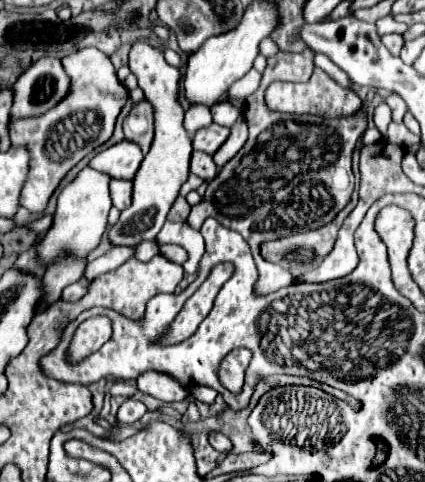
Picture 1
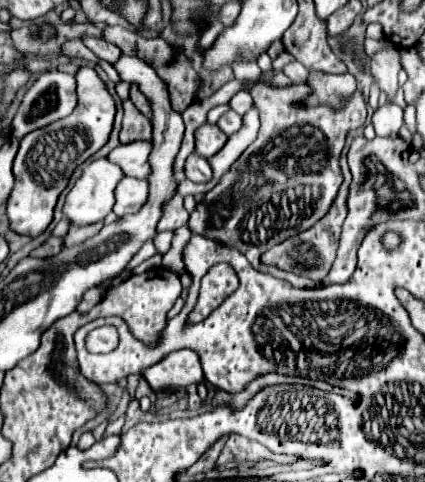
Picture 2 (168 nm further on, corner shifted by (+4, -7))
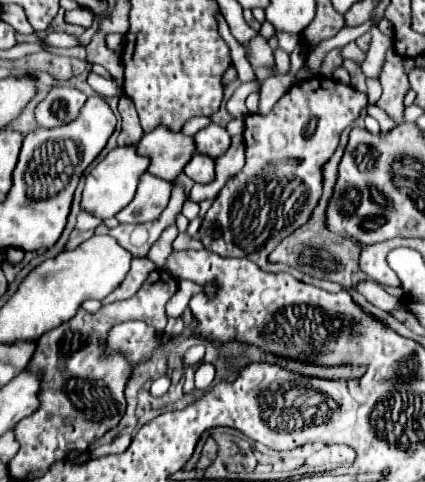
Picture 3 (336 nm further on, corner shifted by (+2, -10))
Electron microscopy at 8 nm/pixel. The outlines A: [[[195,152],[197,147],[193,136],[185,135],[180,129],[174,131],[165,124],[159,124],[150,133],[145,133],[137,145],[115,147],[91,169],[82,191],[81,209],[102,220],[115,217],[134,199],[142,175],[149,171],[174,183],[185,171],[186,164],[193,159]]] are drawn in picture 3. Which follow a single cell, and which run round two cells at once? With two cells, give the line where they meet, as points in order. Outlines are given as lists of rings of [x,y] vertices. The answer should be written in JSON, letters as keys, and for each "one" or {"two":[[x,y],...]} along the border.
{"A":{"two":[[137,145],[136,148],[150,160],[148,170]]}}

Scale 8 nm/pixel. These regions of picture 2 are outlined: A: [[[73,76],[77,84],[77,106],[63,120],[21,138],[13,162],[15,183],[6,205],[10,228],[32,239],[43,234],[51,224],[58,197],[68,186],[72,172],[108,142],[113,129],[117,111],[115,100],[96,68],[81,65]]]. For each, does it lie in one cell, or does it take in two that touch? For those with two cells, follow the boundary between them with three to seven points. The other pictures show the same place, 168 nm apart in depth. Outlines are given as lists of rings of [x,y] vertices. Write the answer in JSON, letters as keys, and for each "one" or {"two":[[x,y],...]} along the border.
{"A":"one"}

